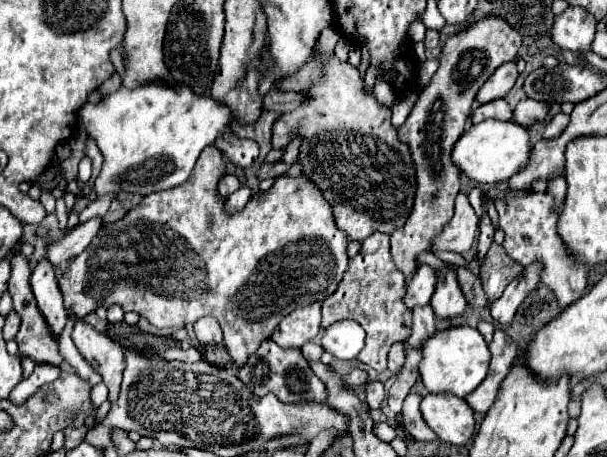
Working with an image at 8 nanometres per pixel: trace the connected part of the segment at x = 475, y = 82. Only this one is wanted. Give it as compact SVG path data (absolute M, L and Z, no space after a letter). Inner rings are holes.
M485 18L457 36L447 38L443 52L441 52L441 66L435 72L429 86L425 86L415 102L409 118L399 128L401 142L409 144L411 156L417 168L417 194L411 216L407 218L405 226L391 234L391 258L397 270L403 272L405 282L415 276L419 268L417 256L421 252L429 252L433 246L433 238L443 232L443 228L453 218L453 200L459 194L461 186L461 172L451 160L451 150L455 148L457 140L465 132L465 122L471 112L471 104L485 84L485 80L499 68L501 64L515 60L517 50L521 46L519 34L501 22L501 18ZM477 50L481 56L463 56L465 52Z

